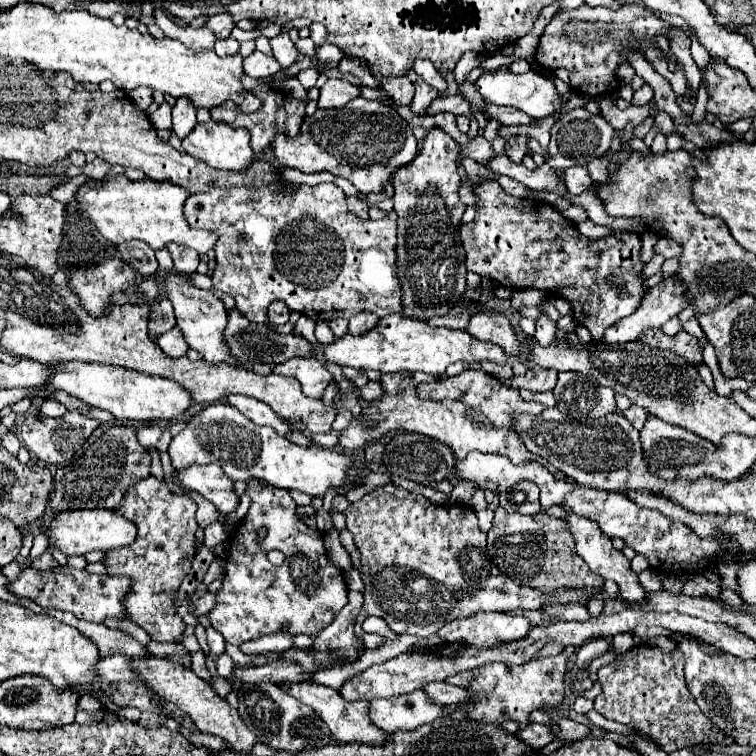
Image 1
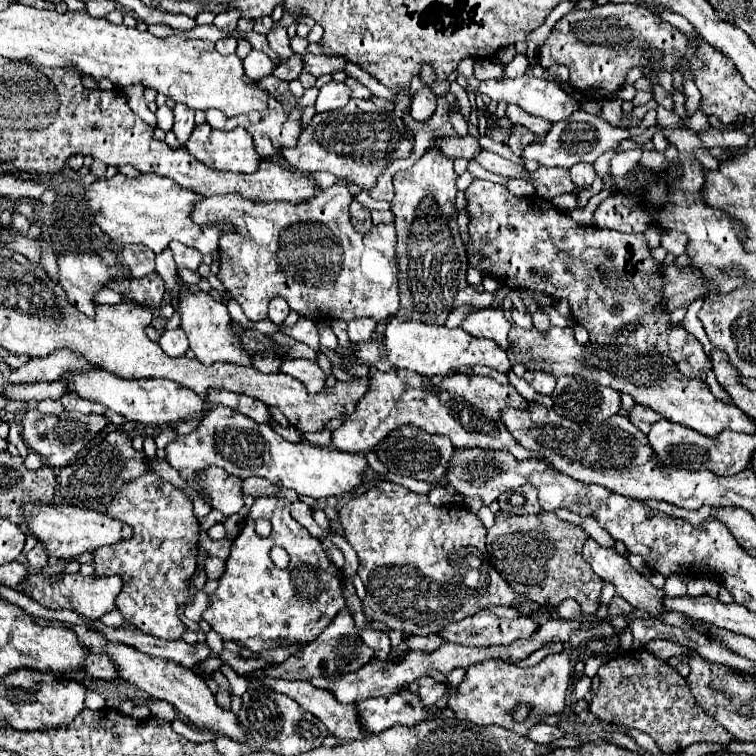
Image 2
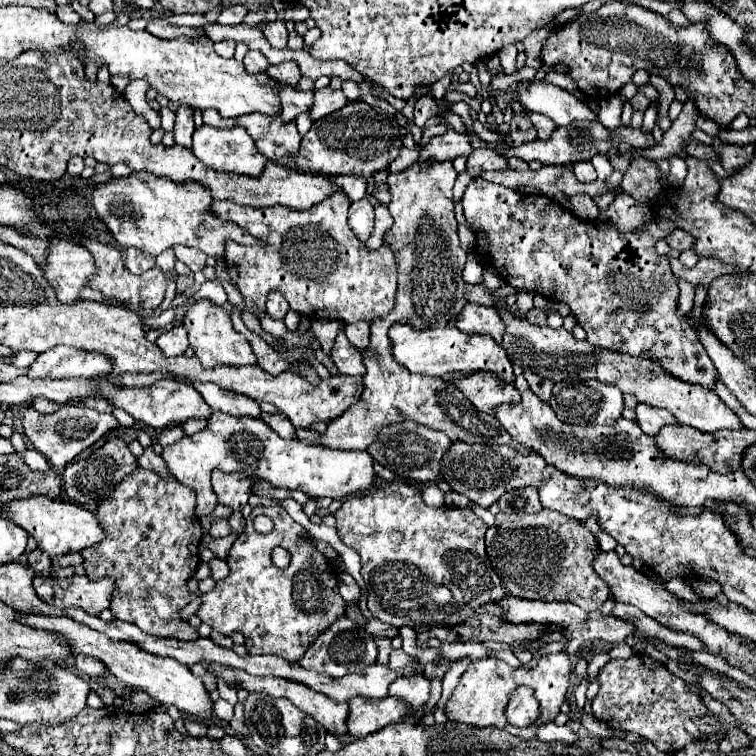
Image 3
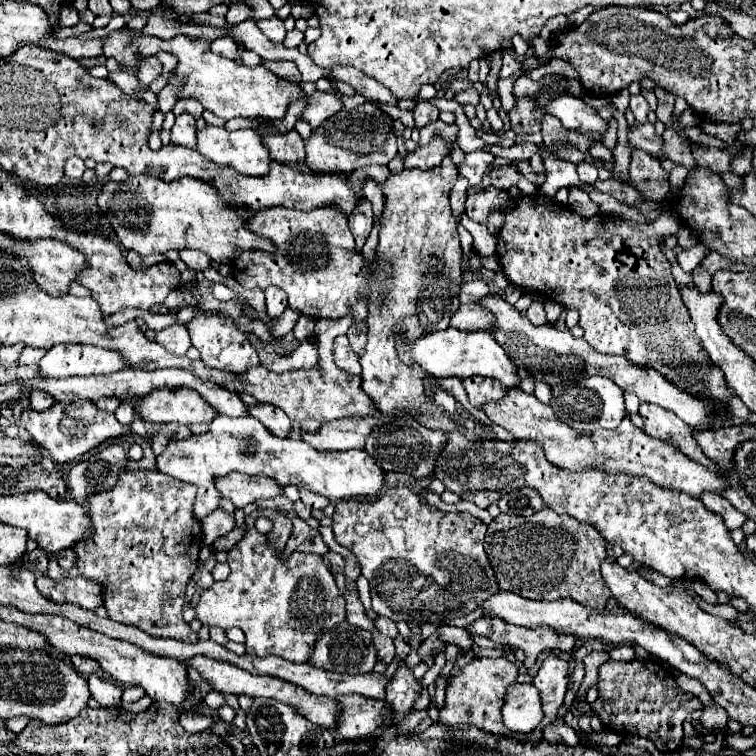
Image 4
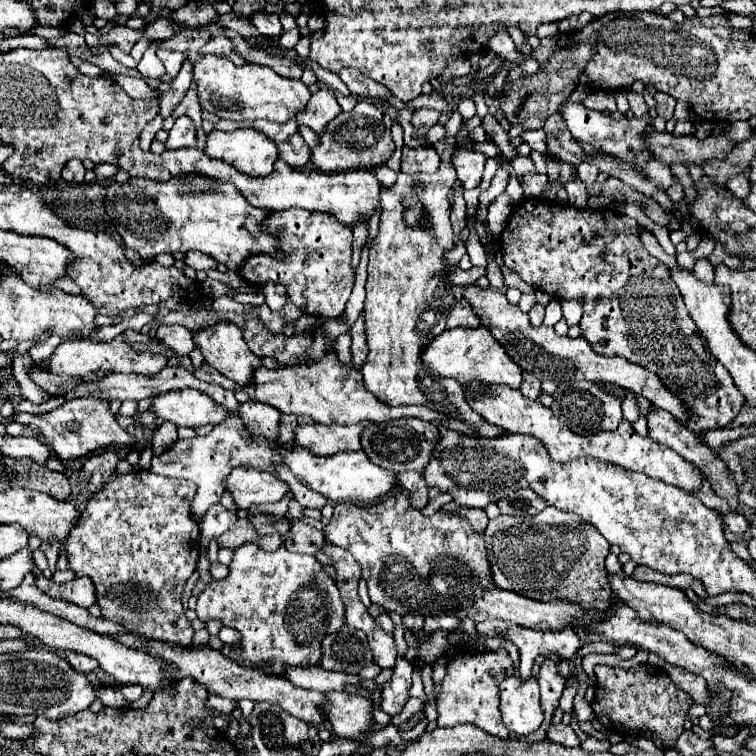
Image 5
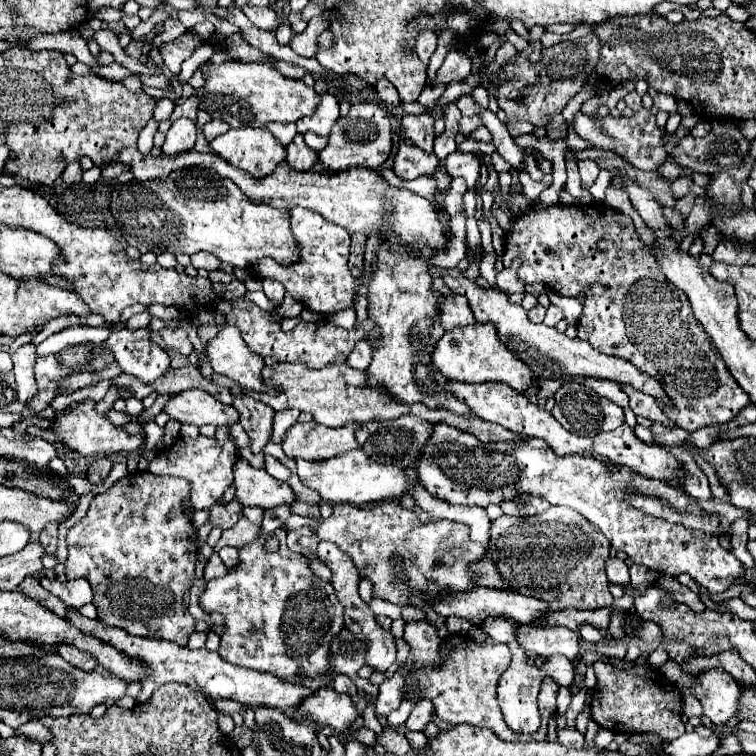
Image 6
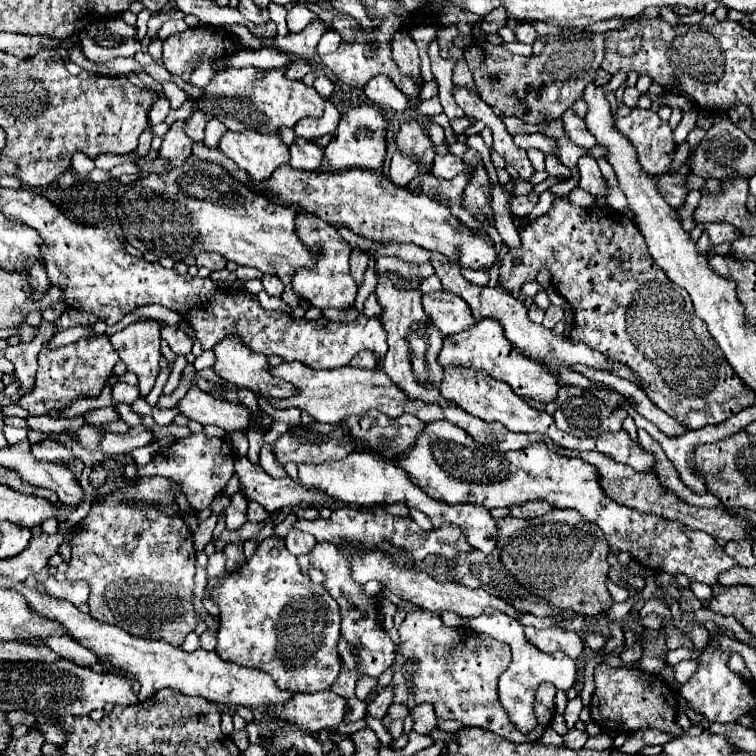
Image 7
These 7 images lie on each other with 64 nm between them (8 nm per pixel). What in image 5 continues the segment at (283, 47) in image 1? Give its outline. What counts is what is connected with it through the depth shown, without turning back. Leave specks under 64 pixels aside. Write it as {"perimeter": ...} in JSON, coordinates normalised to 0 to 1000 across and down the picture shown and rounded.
{"perimeter":[[[339,16],[331,29],[336,32],[336,37],[360,53],[370,53],[373,45],[373,32],[370,32],[370,21],[368,19],[349,19],[349,16]]]}

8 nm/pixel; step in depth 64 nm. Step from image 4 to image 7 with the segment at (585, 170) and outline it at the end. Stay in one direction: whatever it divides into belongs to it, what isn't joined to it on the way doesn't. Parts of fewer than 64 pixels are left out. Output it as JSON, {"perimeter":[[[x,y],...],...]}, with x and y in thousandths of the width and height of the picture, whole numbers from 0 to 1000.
{"perimeter":[[[770,206],[765,212],[765,228],[767,228],[767,249],[780,254],[783,259],[791,259],[791,257],[802,257],[802,241],[794,230],[794,222],[788,217],[786,209],[780,206]]]}

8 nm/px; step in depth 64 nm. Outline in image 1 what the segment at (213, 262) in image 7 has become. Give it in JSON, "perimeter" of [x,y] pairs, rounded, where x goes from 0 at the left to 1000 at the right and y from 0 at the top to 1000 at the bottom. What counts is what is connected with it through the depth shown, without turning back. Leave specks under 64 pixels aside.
{"perimeter":[[[225,331],[230,344],[230,357],[241,362],[257,362],[262,354],[262,333],[259,331]]]}

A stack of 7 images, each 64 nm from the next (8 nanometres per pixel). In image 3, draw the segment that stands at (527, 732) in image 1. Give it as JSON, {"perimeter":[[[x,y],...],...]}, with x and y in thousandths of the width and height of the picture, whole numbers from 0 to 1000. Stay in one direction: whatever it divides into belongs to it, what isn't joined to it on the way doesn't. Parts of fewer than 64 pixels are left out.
{"perimeter":[[[733,955],[714,958],[709,966],[709,976],[714,981],[751,981],[751,984],[765,979],[765,974],[751,960],[735,960]]]}

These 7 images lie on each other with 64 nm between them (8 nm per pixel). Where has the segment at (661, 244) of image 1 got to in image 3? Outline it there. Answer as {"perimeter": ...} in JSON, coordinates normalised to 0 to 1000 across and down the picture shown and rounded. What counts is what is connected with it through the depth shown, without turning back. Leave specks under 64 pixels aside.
{"perimeter":[[[894,302],[886,312],[881,312],[881,320],[886,323],[886,328],[892,328],[892,331],[897,331],[897,333],[905,333],[905,331],[915,328],[918,315],[915,315],[910,307],[905,307],[905,304],[897,304],[897,302]]]}

